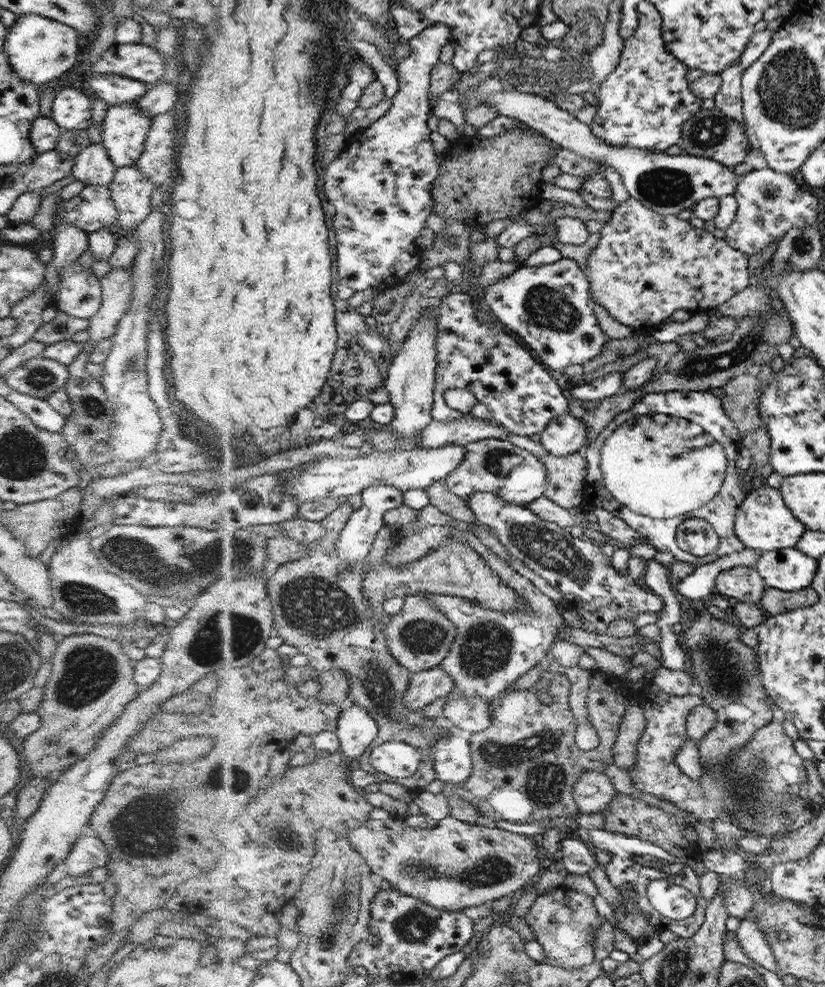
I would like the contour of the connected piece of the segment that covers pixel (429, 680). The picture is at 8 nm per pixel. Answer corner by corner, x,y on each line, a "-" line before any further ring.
442,666
415,673
413,683
406,694
406,705
412,710
423,710
434,700
445,697
456,688
456,681

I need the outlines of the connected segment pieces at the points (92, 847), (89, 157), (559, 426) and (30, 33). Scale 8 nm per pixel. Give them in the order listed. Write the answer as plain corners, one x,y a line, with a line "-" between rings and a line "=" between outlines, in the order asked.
80,837
73,844
66,864
67,876
80,876
96,866
107,866
111,852
100,837
=
101,142
90,143
73,159
72,175
77,181
82,181
86,186
98,184
98,186
106,187
114,182
117,167
110,160
105,146
=
565,413
553,419
540,435
542,446
553,456
562,457
584,449
588,428
578,417
=
25,14
18,16
14,26
7,32
5,49
9,63
19,78
40,86
56,80
64,72
68,73
80,62
79,38
79,32
67,24
39,14

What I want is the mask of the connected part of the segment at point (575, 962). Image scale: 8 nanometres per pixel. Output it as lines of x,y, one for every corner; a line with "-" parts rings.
565,888
549,890
540,894
528,913
522,917
534,931
536,941
543,948
541,962
559,966
566,970
580,968
593,963
596,959
594,940
597,928
604,920
597,911
595,899
586,893

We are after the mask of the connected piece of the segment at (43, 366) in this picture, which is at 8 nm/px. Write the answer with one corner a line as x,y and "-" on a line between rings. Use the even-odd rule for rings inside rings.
43,355
23,362
8,372
5,381
12,390
34,398
46,399
69,379
69,368

